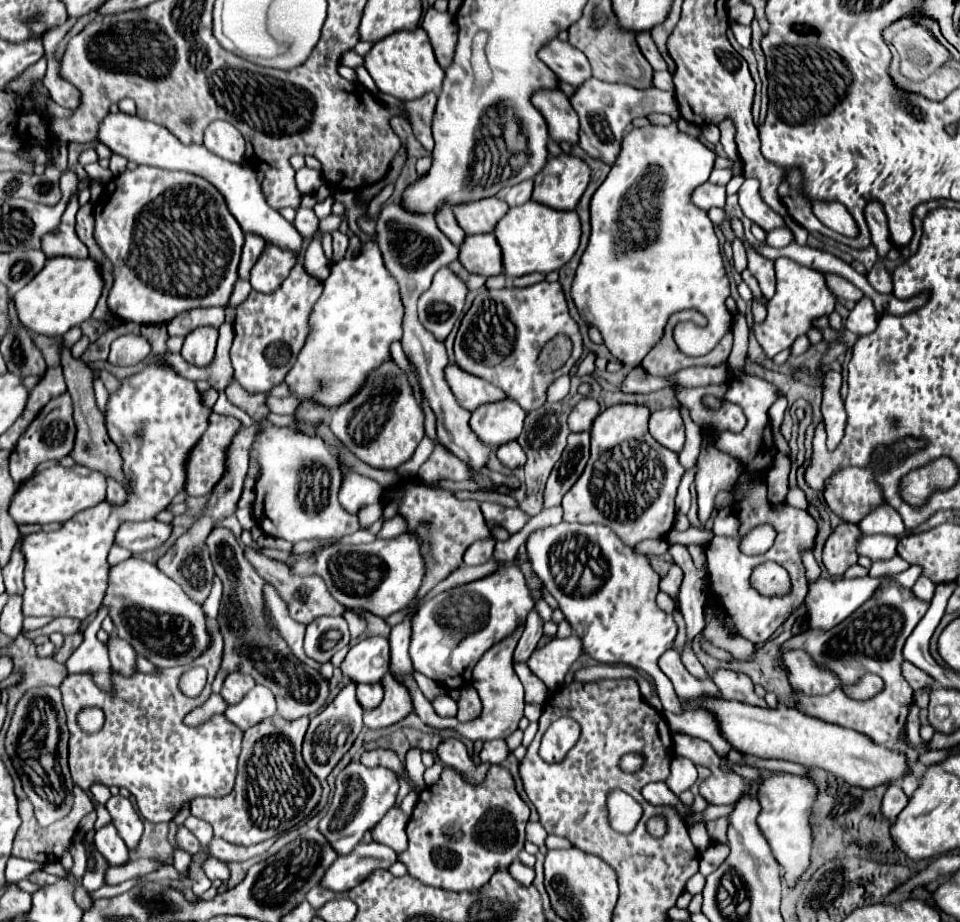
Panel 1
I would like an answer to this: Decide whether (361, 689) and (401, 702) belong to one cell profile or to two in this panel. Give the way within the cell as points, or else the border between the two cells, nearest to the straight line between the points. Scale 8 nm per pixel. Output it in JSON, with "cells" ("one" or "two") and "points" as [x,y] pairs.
{"cells":"two","points":[[365,711],[373,710],[382,703],[384,691],[381,682]]}

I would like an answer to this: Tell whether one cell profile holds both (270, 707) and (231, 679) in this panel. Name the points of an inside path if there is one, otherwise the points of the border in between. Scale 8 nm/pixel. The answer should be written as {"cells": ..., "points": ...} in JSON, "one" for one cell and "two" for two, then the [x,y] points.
{"cells":"two","points":[[229,707],[239,704],[244,699],[244,696],[246,696],[246,694],[255,686],[255,683]]}

